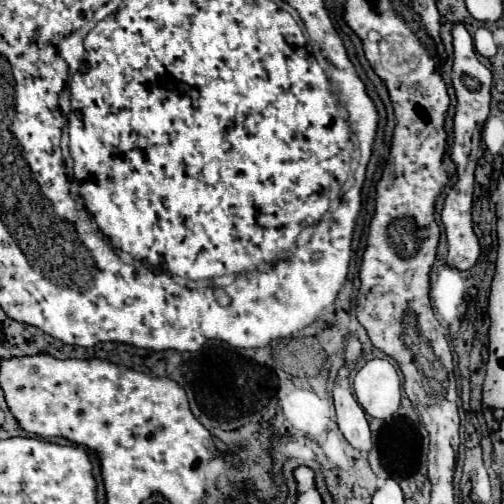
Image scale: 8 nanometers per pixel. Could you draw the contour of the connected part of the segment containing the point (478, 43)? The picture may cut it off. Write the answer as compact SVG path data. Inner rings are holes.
M477 28L475 36L473 36L473 42L475 42L475 48L481 56L485 58L493 58L497 54L497 44L493 42L493 34L489 28Z

